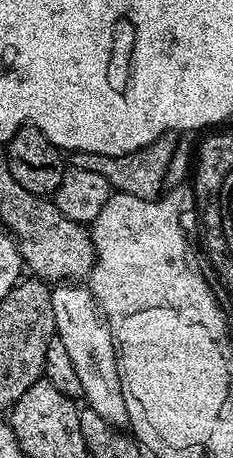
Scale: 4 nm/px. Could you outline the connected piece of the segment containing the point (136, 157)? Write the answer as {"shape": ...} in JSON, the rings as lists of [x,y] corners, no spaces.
{"shape":[[[164,133],[154,143],[134,151],[130,155],[121,157],[103,157],[97,153],[73,153],[70,161],[73,166],[82,171],[94,171],[108,180],[117,193],[129,193],[138,199],[155,201],[171,191],[171,189],[185,184],[184,176],[189,176],[190,166],[194,161],[193,146],[188,146],[179,133]]]}

